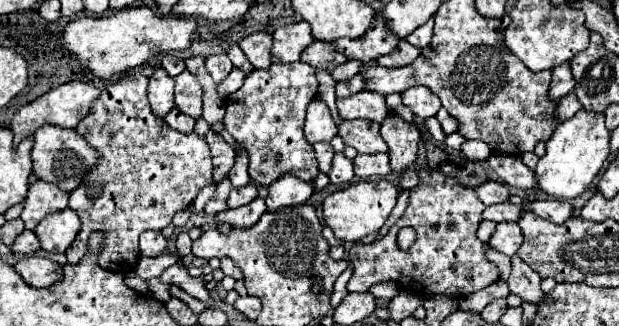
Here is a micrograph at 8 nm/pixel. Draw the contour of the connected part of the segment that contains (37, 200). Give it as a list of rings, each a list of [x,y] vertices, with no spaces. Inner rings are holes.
[[[45,181],[33,183],[29,187],[25,209],[21,213],[21,219],[25,221],[25,229],[33,231],[43,217],[67,209],[67,201],[69,201],[69,193],[61,191],[57,185]]]

